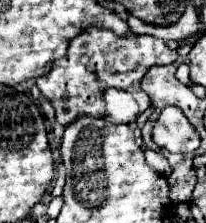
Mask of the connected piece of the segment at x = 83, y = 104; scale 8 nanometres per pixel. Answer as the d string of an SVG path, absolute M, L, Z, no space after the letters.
M92 26L70 42L68 54L58 58L52 64L52 70L46 76L40 76L36 84L40 92L52 102L56 110L56 122L62 126L70 124L72 118L82 114L106 118L114 124L130 124L150 104L140 88L146 70L154 64L172 64L176 60L178 52L170 50L160 38L134 32L116 36L110 30Z

